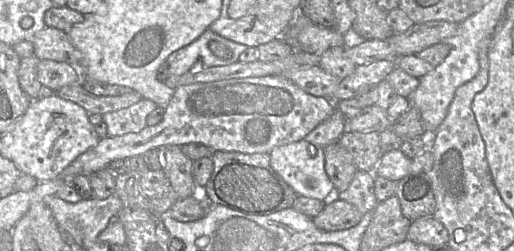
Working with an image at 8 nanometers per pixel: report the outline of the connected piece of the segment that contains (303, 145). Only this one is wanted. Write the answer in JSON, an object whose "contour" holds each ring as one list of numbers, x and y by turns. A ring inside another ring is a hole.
{"contour":[[302,139,273,148,270,164,298,195,326,202,334,195,335,187,324,168,324,148,317,147,316,155,311,156,309,144]]}

